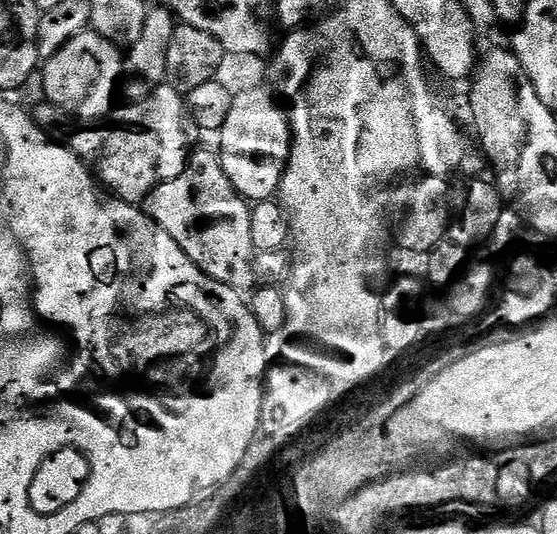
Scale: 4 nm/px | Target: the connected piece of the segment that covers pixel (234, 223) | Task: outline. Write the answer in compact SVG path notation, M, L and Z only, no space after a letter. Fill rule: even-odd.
M201 147L191 152L190 162L176 179L160 183L144 202L144 212L180 243L184 255L188 255L200 271L239 291L253 290L256 285L251 208L251 202L240 196L228 175L224 175L221 156L215 150L213 153Z

